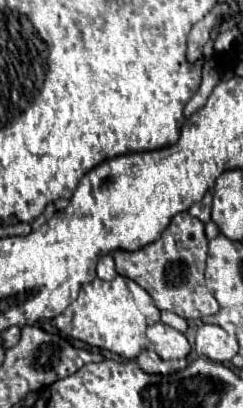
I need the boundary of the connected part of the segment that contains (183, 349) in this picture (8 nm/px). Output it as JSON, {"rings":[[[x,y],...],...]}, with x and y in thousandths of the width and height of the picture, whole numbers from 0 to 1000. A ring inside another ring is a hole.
{"rings":[[[634,792],[609,801],[601,826],[626,836],[634,860],[667,880],[757,880],[782,870],[782,841],[757,826],[757,816],[724,811],[700,797]]]}

